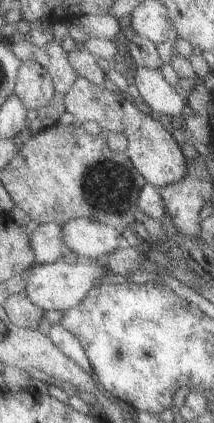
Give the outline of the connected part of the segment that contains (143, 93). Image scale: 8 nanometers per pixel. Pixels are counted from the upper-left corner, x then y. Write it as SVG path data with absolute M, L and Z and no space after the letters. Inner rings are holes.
M137 66L133 84L141 98L141 106L149 113L167 121L183 114L185 102L163 79L159 69Z

